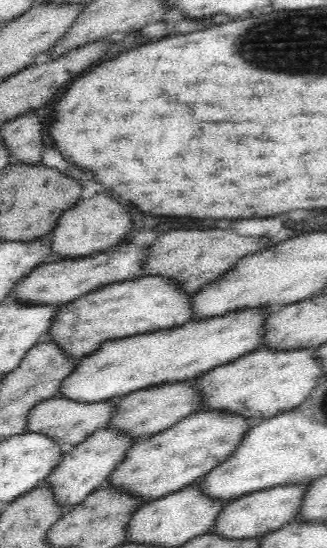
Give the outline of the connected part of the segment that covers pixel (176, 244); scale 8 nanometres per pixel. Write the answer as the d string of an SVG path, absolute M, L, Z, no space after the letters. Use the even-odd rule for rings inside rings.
M174 229L160 235L148 247L148 257L144 263L145 275L162 275L182 284L186 292L193 294L202 291L202 287L218 281L222 275L234 269L234 265L246 257L268 249L268 239L254 239L240 235L236 229L212 229L212 231L196 231L196 229Z

